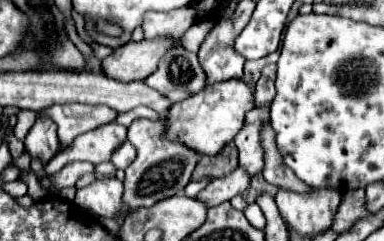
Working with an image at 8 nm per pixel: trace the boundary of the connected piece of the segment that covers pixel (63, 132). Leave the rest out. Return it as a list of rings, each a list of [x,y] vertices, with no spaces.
[[[67,103],[67,105],[53,105],[39,111],[39,117],[49,117],[57,123],[57,135],[61,145],[71,145],[77,135],[93,131],[101,125],[115,121],[117,113],[107,107],[99,105],[83,105],[83,103]]]

